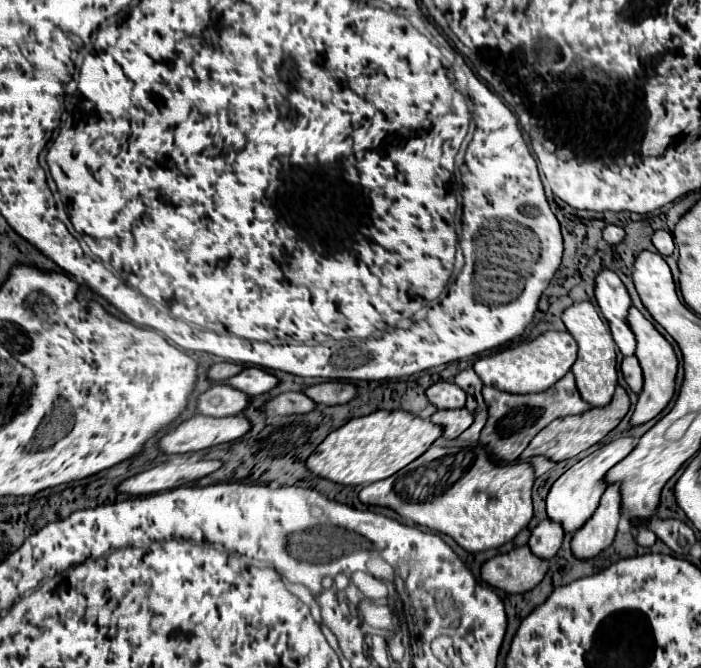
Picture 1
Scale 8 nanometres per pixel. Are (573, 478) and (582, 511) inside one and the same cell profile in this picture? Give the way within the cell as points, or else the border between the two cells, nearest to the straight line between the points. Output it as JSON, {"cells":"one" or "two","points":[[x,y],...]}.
{"cells":"one","points":[[567,498]]}

